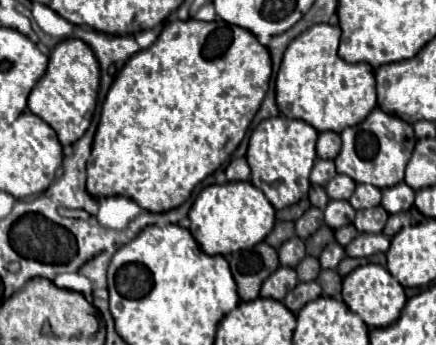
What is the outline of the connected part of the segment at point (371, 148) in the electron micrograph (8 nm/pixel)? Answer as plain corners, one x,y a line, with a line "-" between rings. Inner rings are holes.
373,108
363,122
345,128
341,132
341,140
343,146
335,158
337,172
351,176
357,184
373,184
377,188
389,188
403,180
405,166
417,142
411,124
397,116
385,114
381,108

